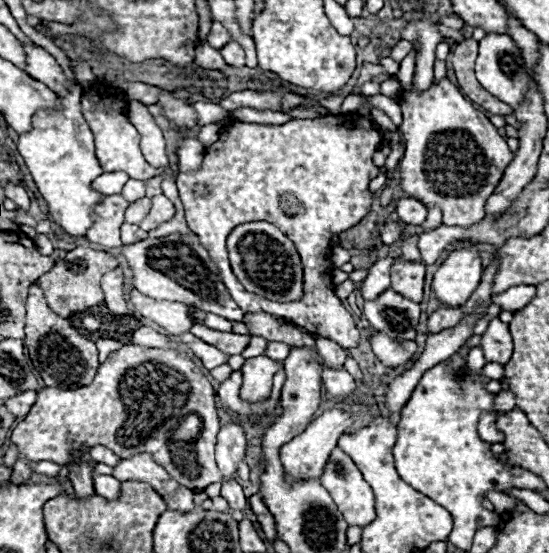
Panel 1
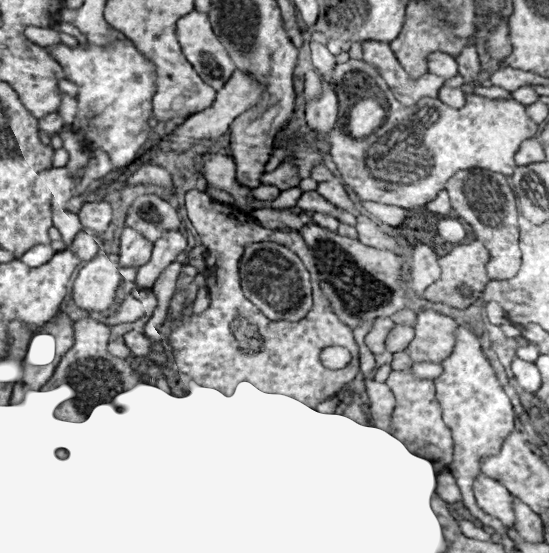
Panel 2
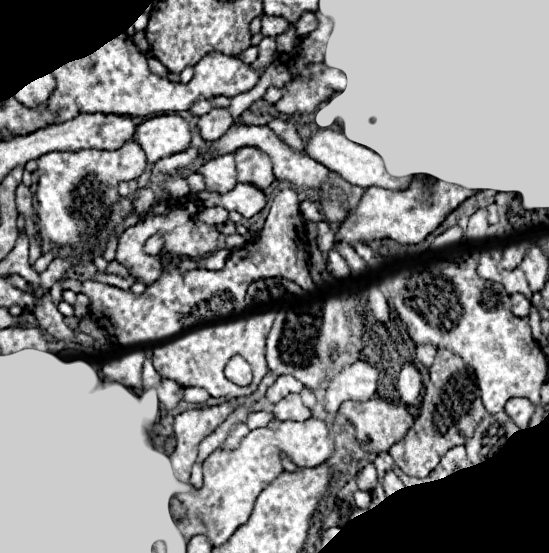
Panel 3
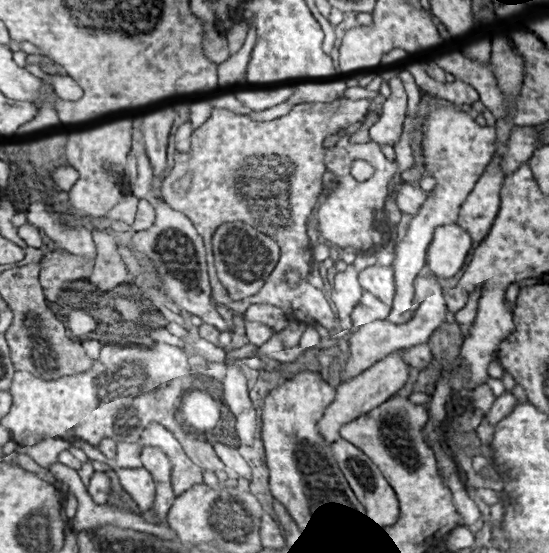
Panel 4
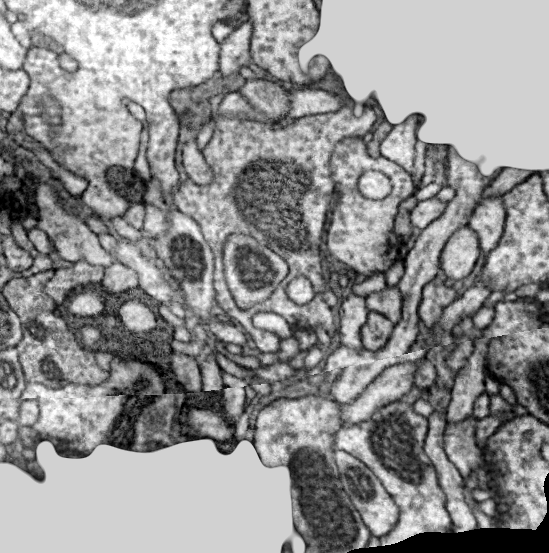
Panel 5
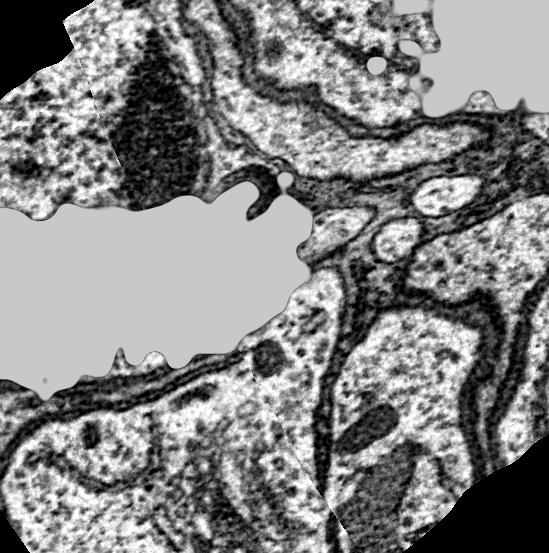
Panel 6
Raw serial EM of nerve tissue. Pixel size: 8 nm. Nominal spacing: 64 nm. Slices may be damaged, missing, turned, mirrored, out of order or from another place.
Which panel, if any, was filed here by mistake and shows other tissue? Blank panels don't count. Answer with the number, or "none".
6

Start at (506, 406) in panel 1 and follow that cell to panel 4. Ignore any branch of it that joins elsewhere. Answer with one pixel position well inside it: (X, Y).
(503, 406)

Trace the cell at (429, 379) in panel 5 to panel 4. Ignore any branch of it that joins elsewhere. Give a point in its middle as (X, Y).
(420, 357)

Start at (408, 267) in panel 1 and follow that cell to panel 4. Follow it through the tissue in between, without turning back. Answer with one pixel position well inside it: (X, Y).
(379, 280)

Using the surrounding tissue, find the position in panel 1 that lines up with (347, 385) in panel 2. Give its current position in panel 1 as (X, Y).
(187, 163)

